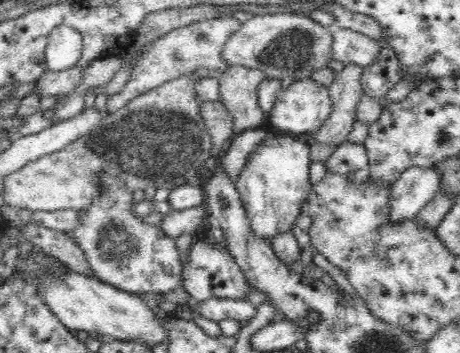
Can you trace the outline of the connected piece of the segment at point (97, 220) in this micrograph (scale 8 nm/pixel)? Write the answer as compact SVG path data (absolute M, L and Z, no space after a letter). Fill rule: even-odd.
M109 173L99 174L101 194L89 208L81 211L81 224L70 233L71 238L89 261L93 276L105 284L130 293L154 292L167 294L182 284L183 262L179 257L175 238L169 238L160 225L145 223L133 215L133 190Z

